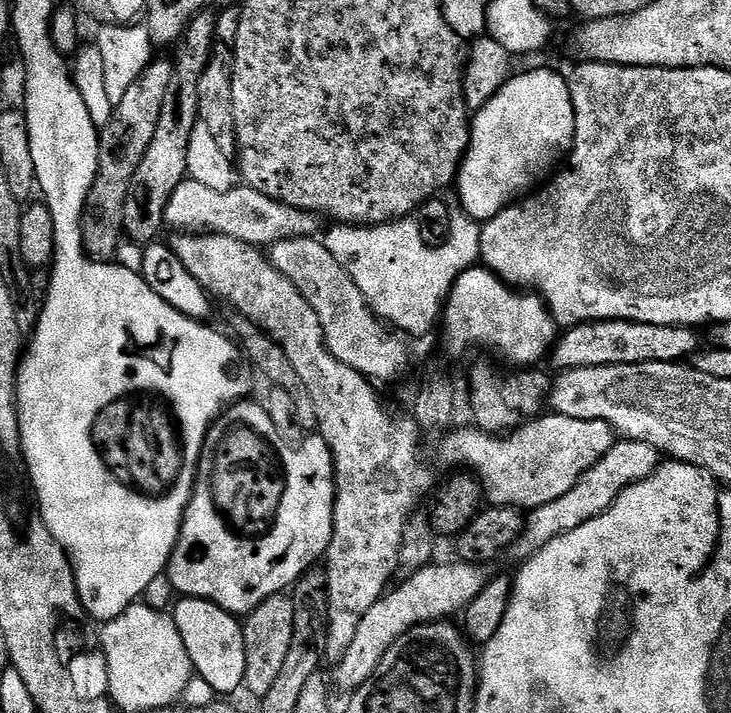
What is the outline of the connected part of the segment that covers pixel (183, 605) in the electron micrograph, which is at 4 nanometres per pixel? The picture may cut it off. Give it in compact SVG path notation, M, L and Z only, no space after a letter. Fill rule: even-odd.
M181 597L172 615L180 631L180 637L188 650L193 669L208 682L213 693L230 694L244 685L246 672L246 650L243 625L228 611L216 603L204 599Z

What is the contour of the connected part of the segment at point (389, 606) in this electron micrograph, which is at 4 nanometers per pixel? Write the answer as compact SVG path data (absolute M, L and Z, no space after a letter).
M432 562L415 569L409 580L402 581L400 585L397 583L385 592L381 600L374 602L374 606L366 610L366 618L358 622L358 634L354 634L350 650L346 650L342 659L335 661L337 686L345 694L355 692L372 677L386 650L390 650L390 646L394 646L394 642L402 638L402 634L418 624L433 624L435 620L452 618L455 612L463 613L489 584L490 576L483 571L485 569L479 564Z

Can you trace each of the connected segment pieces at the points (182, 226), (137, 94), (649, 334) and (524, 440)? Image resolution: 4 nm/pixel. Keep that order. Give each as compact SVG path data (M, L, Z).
M191 178L184 179L178 186L178 190L174 190L174 194L170 194L170 202L166 206L166 214L164 215L165 225L169 229L176 228L172 230L175 230L177 233L207 234L216 232L219 236L238 238L243 244L254 244L257 246L271 246L277 244L280 240L298 240L315 237L321 231L319 222L321 223L313 213L303 212L301 208L291 208L282 202L271 200L266 194L262 194L253 188L237 186L231 188L228 192L219 192L218 190L210 190L206 186L202 186L202 182Z
M153 59L144 73L130 86L130 90L123 95L122 102L115 105L109 124L99 129L98 174L94 178L94 186L90 186L90 194L84 207L84 250L94 260L115 261L116 251L121 241L125 239L126 194L130 194L130 178L134 178L134 170L138 170L138 162L142 162L146 146L150 146L154 138L154 130L158 130L158 118L162 118L162 102L166 102L166 89L170 86L172 66L171 59Z
M592 320L589 324L576 324L567 329L557 339L550 352L550 360L557 364L557 369L597 368L611 364L645 364L646 362L666 362L674 364L687 361L701 351L700 336L695 327L680 328L674 326L654 326L653 324L639 324L629 320Z
M541 414L535 420L507 434L482 432L475 426L452 428L440 444L440 460L449 464L452 470L470 470L472 476L482 485L489 505L512 507L519 510L531 510L538 506L546 506L546 502L554 502L554 498L562 498L566 490L574 490L574 486L616 444L618 434L606 422L587 420L586 418L566 418L555 414Z

